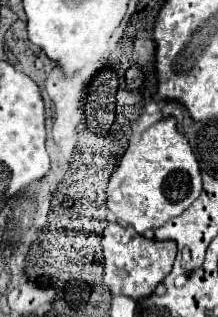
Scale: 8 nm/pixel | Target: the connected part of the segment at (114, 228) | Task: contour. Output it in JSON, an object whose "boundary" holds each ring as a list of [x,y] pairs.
{"boundary":[[[108,223],[102,235],[104,247],[104,283],[108,285],[112,295],[126,295],[134,301],[150,297],[158,283],[170,273],[174,257],[176,257],[176,243],[174,241],[156,241],[146,239],[132,231],[132,227],[120,227],[118,223]]]}

